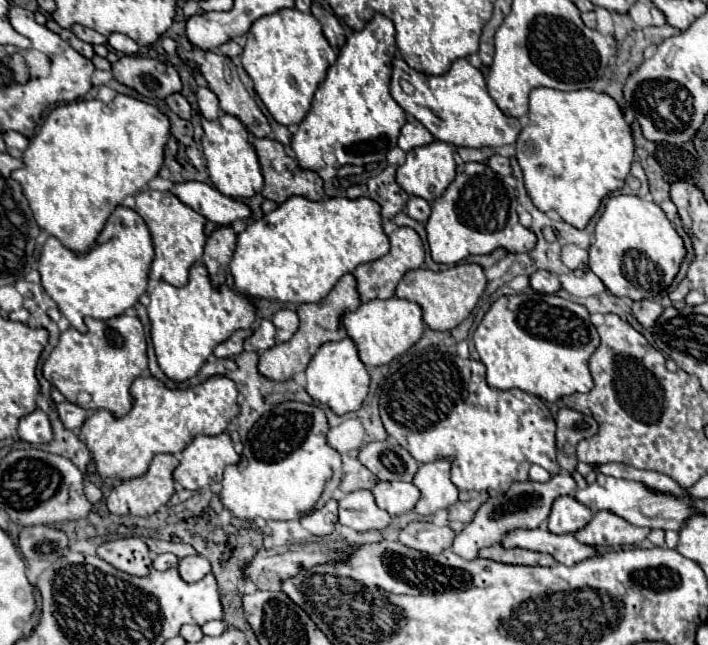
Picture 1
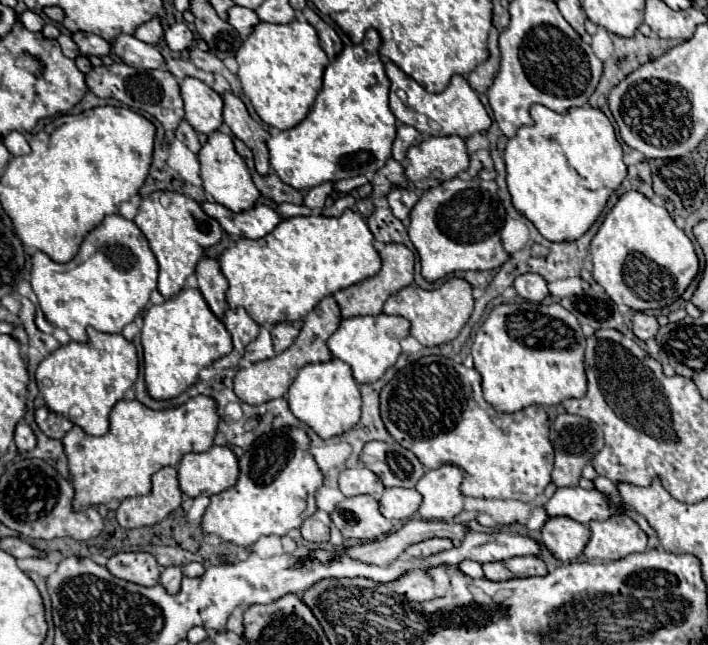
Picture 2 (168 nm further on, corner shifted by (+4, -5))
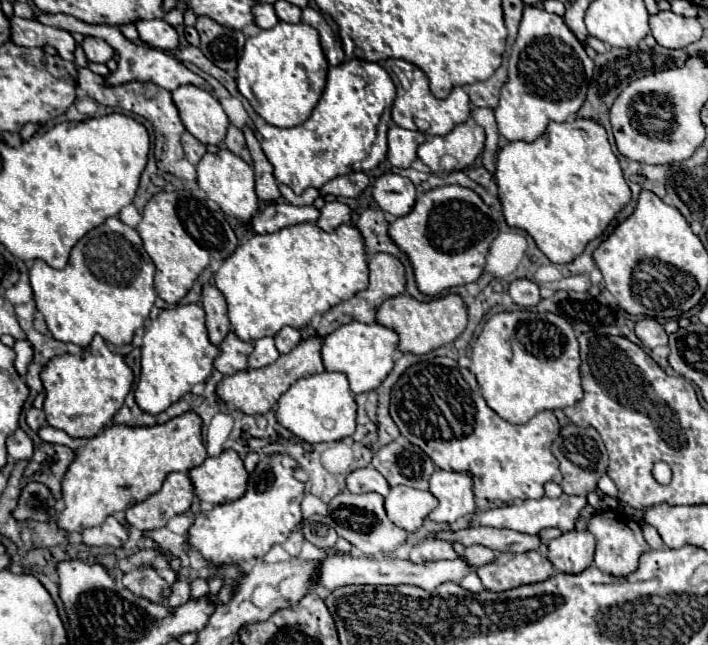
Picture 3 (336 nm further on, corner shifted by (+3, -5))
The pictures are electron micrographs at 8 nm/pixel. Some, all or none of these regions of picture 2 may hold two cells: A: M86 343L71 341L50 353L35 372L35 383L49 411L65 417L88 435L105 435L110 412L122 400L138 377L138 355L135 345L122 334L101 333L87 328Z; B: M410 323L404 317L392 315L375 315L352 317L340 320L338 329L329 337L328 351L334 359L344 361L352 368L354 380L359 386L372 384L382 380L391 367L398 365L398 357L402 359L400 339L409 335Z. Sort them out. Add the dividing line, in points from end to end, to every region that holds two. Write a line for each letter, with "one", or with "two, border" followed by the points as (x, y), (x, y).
A: one
B: one

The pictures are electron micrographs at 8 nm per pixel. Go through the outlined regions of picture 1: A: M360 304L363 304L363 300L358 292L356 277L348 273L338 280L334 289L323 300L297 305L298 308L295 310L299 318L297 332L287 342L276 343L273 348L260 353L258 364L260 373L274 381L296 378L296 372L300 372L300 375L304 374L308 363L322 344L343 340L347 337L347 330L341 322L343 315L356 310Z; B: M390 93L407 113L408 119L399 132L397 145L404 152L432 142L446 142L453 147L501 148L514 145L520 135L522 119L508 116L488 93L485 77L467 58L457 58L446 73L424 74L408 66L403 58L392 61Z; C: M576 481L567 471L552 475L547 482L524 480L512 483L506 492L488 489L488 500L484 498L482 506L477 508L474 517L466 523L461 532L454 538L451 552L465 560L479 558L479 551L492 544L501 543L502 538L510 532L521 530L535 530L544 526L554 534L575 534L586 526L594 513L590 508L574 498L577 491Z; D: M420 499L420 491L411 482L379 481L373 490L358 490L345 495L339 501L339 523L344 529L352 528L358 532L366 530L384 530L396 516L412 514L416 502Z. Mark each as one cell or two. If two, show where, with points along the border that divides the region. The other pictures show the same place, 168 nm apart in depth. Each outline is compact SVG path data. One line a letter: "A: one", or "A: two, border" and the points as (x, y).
A: one
B: two, border (408, 116), (410, 115), (417, 119), (435, 140)
C: two, border (572, 495), (560, 495), (551, 504), (549, 516), (545, 524)
D: two, border (371, 490), (374, 501), (393, 518)

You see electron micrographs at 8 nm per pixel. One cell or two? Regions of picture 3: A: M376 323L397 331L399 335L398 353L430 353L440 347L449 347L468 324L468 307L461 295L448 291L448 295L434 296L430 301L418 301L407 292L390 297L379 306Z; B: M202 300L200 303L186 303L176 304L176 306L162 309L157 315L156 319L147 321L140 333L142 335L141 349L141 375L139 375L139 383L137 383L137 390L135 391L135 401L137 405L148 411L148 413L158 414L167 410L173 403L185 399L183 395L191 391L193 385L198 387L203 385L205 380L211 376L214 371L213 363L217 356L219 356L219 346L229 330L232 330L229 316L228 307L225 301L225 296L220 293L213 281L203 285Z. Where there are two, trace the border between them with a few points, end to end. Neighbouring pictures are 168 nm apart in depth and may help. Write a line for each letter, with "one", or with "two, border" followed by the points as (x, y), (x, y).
A: one
B: two, border (200, 303), (205, 313), (208, 338), (217, 346)

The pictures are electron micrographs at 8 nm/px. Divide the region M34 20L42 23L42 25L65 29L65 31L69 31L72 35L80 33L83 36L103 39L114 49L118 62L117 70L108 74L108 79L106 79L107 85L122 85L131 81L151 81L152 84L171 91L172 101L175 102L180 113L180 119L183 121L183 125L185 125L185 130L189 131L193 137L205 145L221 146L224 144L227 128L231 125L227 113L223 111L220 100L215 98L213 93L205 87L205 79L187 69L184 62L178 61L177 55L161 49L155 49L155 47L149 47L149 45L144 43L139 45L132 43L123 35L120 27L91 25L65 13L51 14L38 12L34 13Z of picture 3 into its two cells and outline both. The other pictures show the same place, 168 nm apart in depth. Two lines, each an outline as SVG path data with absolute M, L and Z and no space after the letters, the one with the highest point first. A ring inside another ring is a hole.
M38 12L34 13L34 20L42 23L42 25L65 29L65 31L69 31L72 35L74 33L80 33L83 36L91 36L106 41L114 49L118 62L117 70L108 74L108 79L106 79L107 85L122 85L131 81L151 81L152 84L159 85L160 88L167 89L171 92L178 89L179 86L186 84L196 85L198 88L204 88L206 86L205 79L187 69L184 62L178 61L177 55L161 49L155 49L155 47L149 47L149 45L144 43L139 45L132 43L123 35L120 27L91 25L65 13L51 14Z
M181 85L172 91L172 101L180 113L180 119L193 137L205 145L224 144L227 128L231 125L220 100L208 88Z

